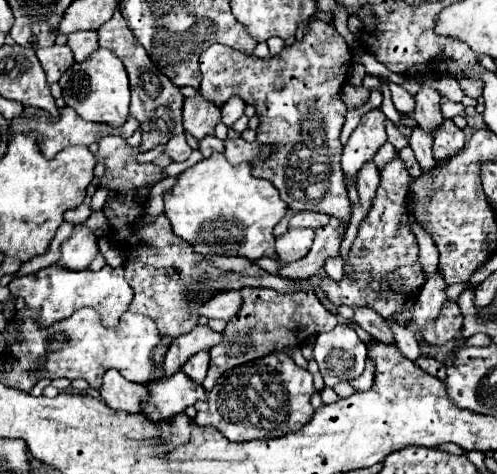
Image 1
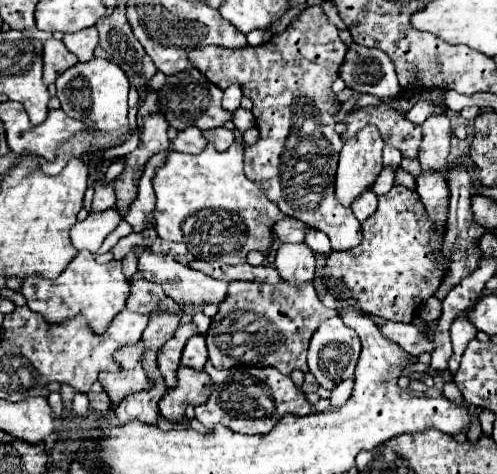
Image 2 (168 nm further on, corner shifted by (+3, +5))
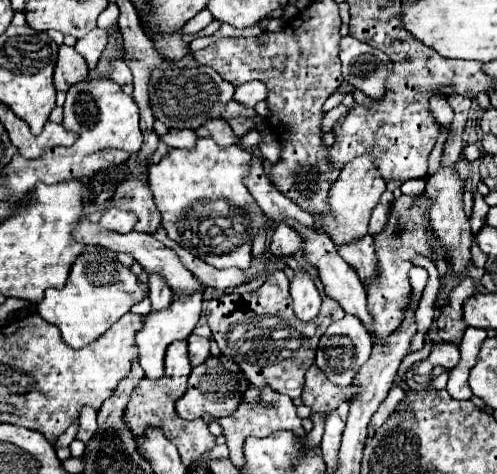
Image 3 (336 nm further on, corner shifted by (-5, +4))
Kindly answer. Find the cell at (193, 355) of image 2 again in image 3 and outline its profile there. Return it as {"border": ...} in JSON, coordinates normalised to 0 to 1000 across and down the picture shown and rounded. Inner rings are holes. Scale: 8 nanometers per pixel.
{"border":[[[382,705],[374,713],[374,722],[378,722],[378,751],[382,751],[382,768],[386,772],[406,768],[423,751],[423,722],[419,722],[419,713],[402,713],[394,705]]]}

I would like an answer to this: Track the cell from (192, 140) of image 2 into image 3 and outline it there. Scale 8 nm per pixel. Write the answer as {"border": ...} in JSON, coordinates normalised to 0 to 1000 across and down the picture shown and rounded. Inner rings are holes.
{"border":[[[338,274],[338,283],[322,287],[322,295],[330,304],[338,304],[338,312],[386,312],[394,304],[394,283],[386,274]]]}

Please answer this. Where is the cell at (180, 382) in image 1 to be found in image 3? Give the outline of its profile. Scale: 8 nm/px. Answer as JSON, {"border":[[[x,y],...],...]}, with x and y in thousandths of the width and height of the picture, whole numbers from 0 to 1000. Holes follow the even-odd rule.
{"border":[[[423,751],[419,759],[410,759],[410,768],[386,776],[386,789],[378,797],[378,823],[354,848],[354,869],[370,886],[410,882],[414,873],[423,873],[431,882],[451,882],[451,878],[463,878],[467,869],[475,869],[475,861],[483,857],[483,844],[499,819],[503,819],[503,806],[483,785],[479,768],[471,768],[467,755]]]}

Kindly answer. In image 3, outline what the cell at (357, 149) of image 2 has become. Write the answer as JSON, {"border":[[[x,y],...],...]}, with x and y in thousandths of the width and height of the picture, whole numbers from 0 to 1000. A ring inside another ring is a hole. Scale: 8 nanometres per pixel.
{"border":[[[732,325],[732,329],[712,333],[684,359],[676,388],[668,388],[668,397],[660,405],[664,443],[644,456],[648,485],[668,502],[668,511],[676,519],[724,506],[724,498],[736,498],[748,439],[761,430],[773,401],[777,401],[777,384],[769,380],[761,354],[748,346],[744,329]]]}

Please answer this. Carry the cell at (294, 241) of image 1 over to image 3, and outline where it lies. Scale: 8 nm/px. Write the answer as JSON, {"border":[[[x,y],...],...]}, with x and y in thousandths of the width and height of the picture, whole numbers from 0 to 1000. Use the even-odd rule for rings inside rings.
{"border":[[[596,578],[592,595],[584,599],[584,620],[592,633],[588,646],[592,646],[592,662],[600,675],[620,679],[640,667],[648,629],[644,629],[644,616],[640,616],[636,599],[628,595],[624,578],[612,578],[612,582]]]}

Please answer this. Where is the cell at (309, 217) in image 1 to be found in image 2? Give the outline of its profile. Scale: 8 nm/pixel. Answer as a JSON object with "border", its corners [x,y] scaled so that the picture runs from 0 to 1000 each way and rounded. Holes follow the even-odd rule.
{"border":[[[571,458],[567,466],[559,466],[551,475],[551,492],[563,500],[567,513],[600,513],[612,508],[616,492],[624,487],[624,479],[592,458]]]}

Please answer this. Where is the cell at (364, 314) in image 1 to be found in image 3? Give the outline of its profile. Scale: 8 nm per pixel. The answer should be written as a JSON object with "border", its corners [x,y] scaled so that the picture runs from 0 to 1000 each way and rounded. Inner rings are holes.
{"border":[[[869,726],[869,743],[865,743],[865,755],[849,768],[841,768],[833,776],[837,789],[865,789],[865,781],[873,772],[893,772],[897,781],[909,781],[926,759],[926,738],[918,726]]]}

